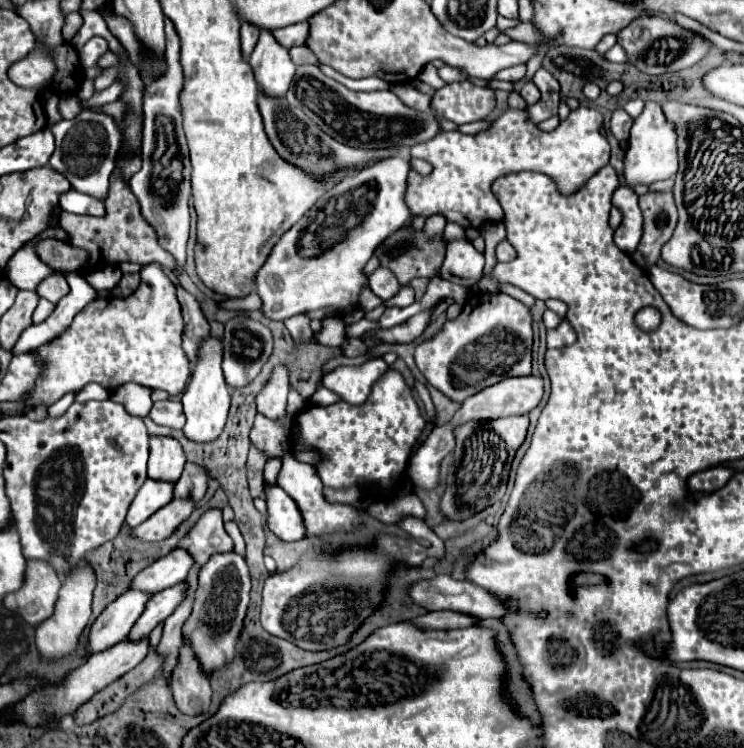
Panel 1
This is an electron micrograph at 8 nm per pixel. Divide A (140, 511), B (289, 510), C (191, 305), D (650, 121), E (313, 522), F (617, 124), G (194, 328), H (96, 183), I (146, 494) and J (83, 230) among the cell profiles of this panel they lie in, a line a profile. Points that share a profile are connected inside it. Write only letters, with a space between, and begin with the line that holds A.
A I
B
C G
D
E
F
H
J

